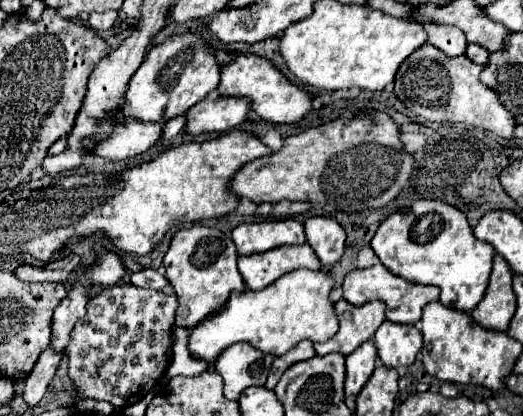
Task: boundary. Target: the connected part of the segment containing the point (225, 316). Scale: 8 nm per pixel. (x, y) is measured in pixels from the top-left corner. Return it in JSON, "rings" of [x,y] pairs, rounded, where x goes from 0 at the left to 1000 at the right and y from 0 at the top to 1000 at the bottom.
{"rings":[[[577,644],[554,654],[551,663],[539,663],[505,697],[444,702],[436,726],[413,755],[398,760],[390,774],[363,793],[359,841],[371,861],[405,875],[432,837],[455,822],[474,822],[505,851],[539,856],[574,817],[631,817],[646,788],[639,731],[627,716],[635,688],[639,673],[623,663],[616,649],[589,654]]]}

